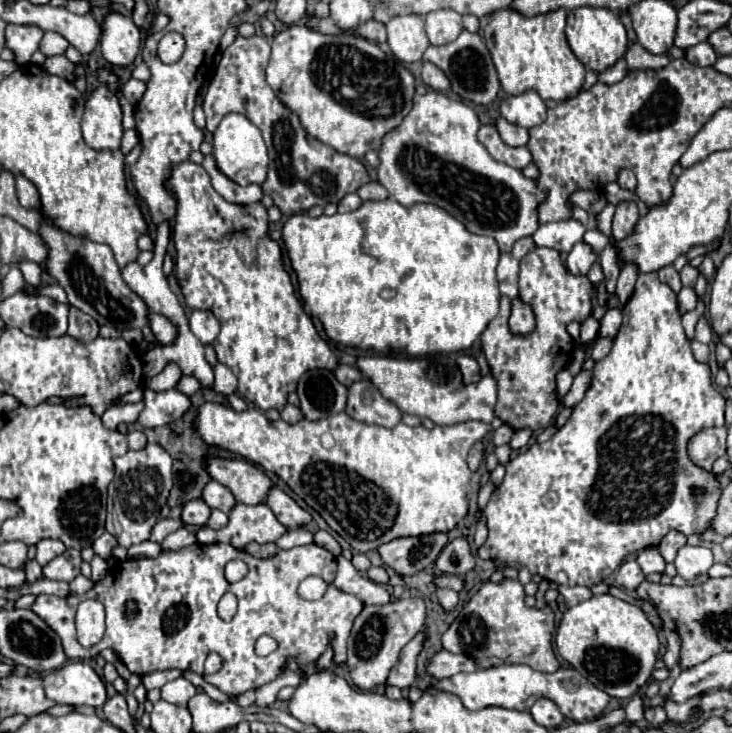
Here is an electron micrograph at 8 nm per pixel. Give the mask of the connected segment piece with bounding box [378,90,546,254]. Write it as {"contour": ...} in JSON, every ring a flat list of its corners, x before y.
{"contour":[[426,92,424,96,414,96,414,108,404,118,404,122,386,134,382,148,380,148,380,168,378,168,378,182,388,190,390,198,400,202,402,206,412,206,416,202,428,202,444,208,456,220,460,220,468,232,492,236,500,252,510,252,514,242,532,236,538,230,538,206,546,200,546,192,538,188,536,180,530,180,504,162,494,160,482,142,476,138,480,128,480,120,476,112,458,100,452,100,440,92]]}

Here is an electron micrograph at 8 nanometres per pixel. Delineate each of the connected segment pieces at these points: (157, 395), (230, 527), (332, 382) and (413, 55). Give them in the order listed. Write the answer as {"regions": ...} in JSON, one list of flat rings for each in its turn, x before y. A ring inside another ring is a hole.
{"regions":[[[144,390,144,410,138,416,138,424,142,428,164,426,172,420,178,420,190,408,190,398,178,390,154,392]],[[238,502,230,512,230,522,222,530,211,530,205,526,196,532,196,536,200,544,226,542,242,550,248,542,258,542,258,544,276,542,284,532,286,526,282,526,276,520,276,516,266,504,248,506]],[[310,370,298,382,300,410,306,420,320,420,346,408,348,388,330,370]],[[416,14,396,16,388,24,388,46,402,62,418,62,430,46,424,30,424,20]]]}

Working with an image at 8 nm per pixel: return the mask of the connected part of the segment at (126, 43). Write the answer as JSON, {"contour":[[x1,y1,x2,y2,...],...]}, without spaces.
{"contour":[[110,12,102,26,102,56,112,66,128,66,134,62,140,50,140,30,138,26,116,12]]}

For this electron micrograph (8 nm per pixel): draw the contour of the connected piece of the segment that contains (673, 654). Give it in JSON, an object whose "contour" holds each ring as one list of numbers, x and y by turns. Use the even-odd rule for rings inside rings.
{"contour":[[664,630,664,636,668,638,668,646,666,646,666,654,664,654,664,664,666,664,666,668,674,668,678,664,678,656,680,656,678,632,676,630]]}

